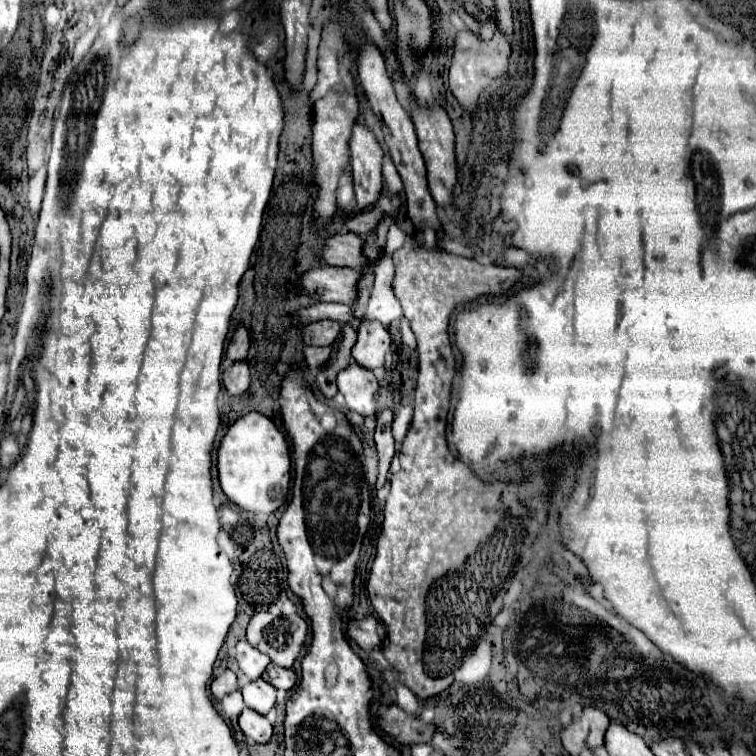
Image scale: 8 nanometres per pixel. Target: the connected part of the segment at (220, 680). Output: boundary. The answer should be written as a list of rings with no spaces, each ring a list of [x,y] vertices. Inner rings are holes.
[[[226,669],[222,675],[218,675],[218,677],[212,681],[212,687],[210,687],[210,691],[212,691],[212,695],[214,695],[216,699],[222,699],[224,695],[228,695],[228,693],[232,693],[232,691],[236,691],[236,689],[238,689],[236,673],[230,671],[230,669]]]

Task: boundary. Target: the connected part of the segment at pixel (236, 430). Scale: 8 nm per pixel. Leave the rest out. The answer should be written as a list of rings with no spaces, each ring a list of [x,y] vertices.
[[[250,411],[230,425],[218,449],[220,487],[230,501],[244,511],[274,513],[288,501],[290,489],[290,449],[286,437],[278,431],[272,419]]]

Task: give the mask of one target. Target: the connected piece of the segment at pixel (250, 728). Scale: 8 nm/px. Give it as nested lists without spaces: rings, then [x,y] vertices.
[[[248,707],[240,715],[240,729],[246,737],[254,739],[256,743],[268,743],[272,737],[270,721],[264,715],[254,713],[254,709],[248,709]]]

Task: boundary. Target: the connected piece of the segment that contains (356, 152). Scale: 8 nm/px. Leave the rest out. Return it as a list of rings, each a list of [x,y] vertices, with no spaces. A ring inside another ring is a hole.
[[[354,123],[350,137],[350,163],[354,171],[354,193],[358,209],[370,207],[382,191],[382,147],[376,135],[362,123]]]

